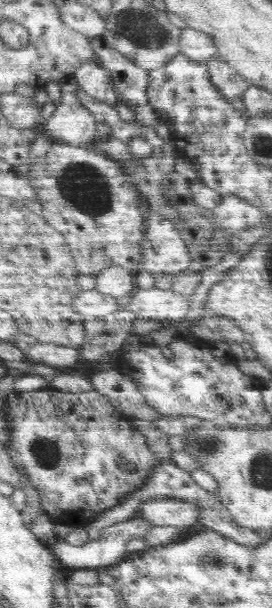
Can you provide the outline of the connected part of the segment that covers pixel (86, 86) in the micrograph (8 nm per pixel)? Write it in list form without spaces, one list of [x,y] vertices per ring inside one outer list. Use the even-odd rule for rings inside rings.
[[[95,60],[77,69],[75,78],[79,87],[94,100],[115,106],[119,96],[112,84],[110,73]]]

